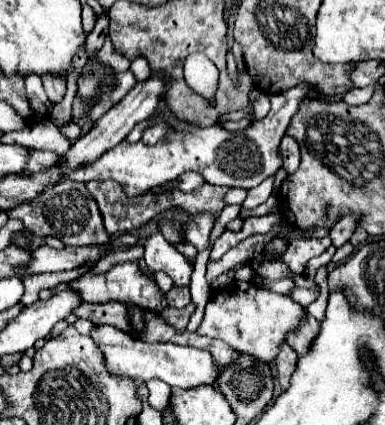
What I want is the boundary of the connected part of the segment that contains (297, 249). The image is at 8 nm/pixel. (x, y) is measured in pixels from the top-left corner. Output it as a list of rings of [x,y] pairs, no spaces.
[[[329,235],[323,237],[323,239],[297,239],[297,241],[291,241],[283,259],[285,263],[289,265],[289,269],[297,275],[303,273],[307,261],[311,257],[317,257],[321,255],[323,251],[327,251],[331,247],[331,239]]]

